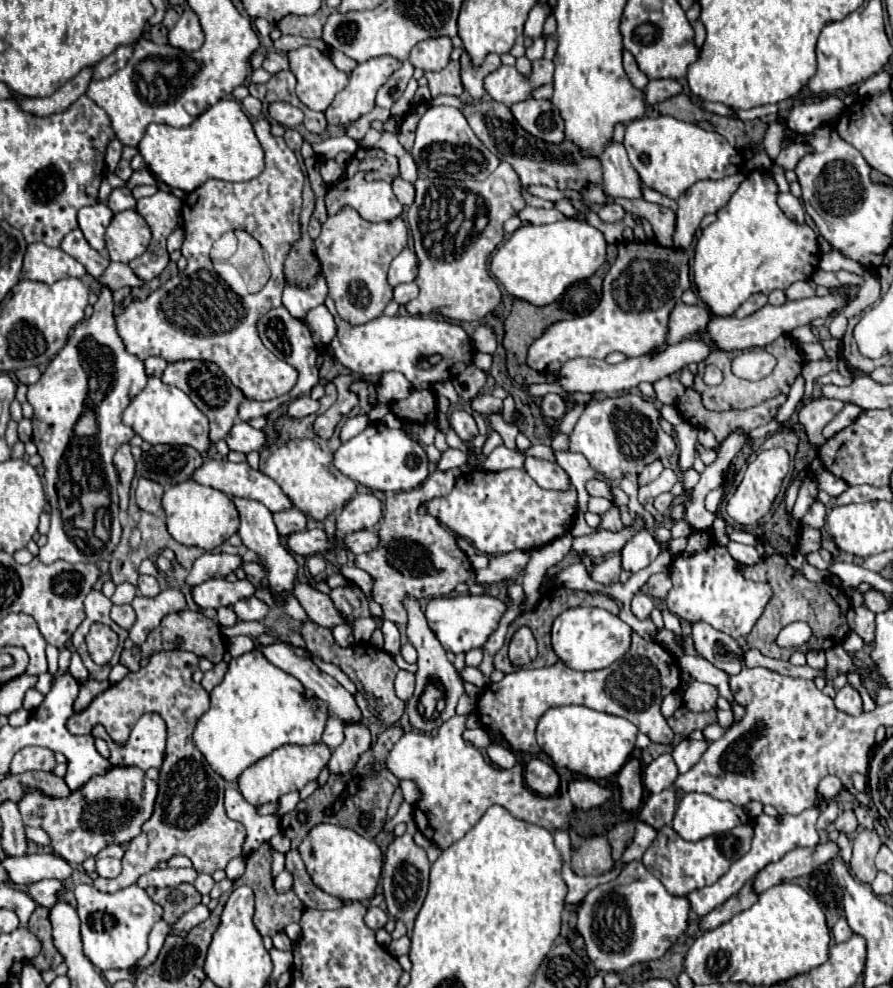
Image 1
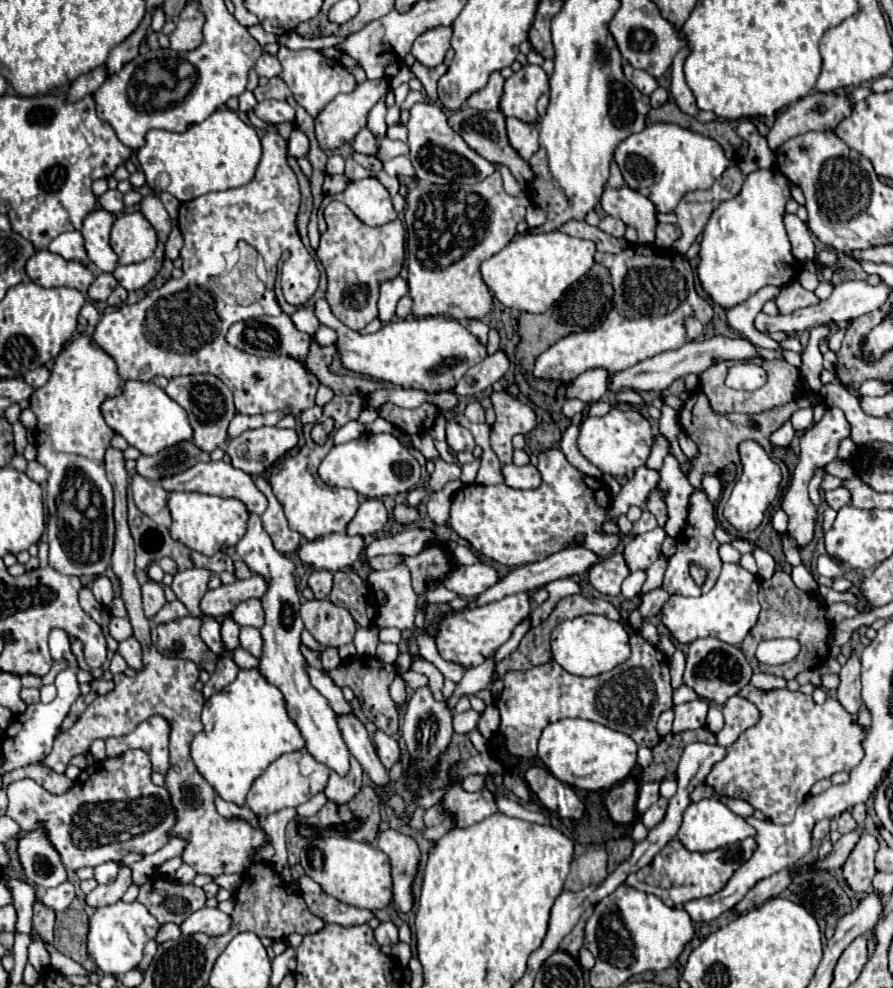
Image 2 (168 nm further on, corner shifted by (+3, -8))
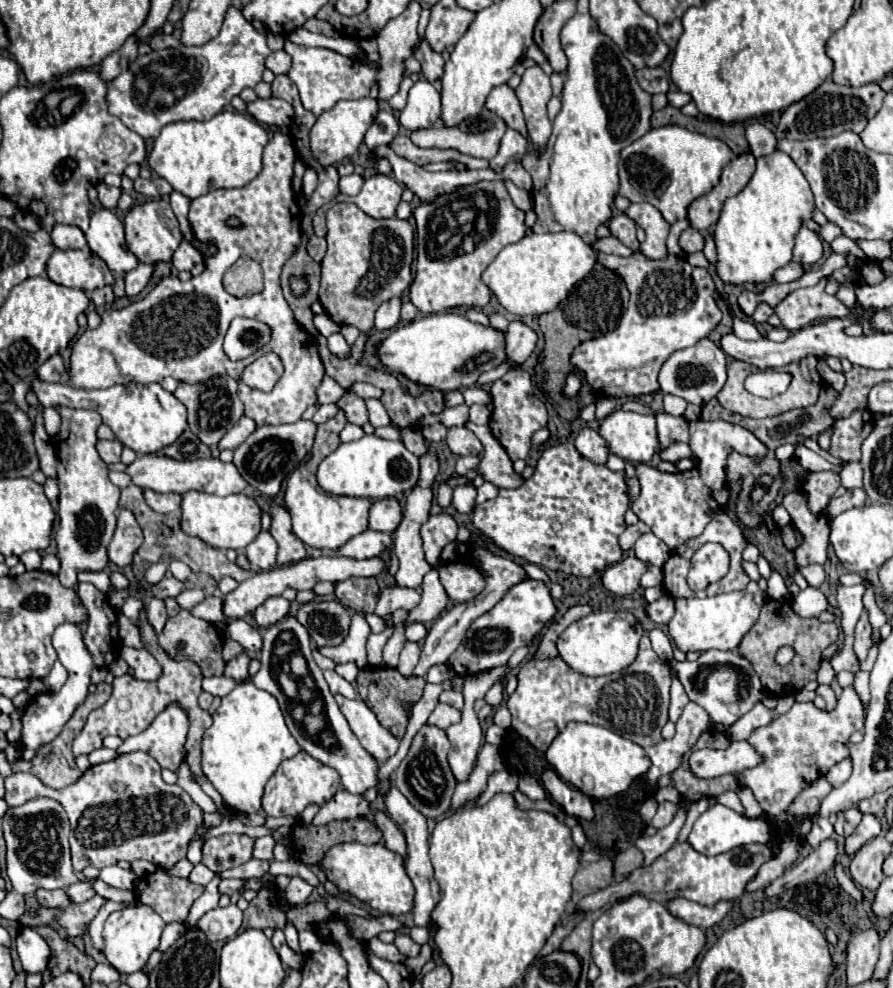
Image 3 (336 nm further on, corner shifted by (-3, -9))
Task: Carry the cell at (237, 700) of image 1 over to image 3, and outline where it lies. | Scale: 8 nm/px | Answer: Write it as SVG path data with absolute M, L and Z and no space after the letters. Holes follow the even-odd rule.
M247 680L221 698L221 706L213 714L213 724L203 734L201 750L203 774L223 800L235 812L243 814L261 810L261 796L267 780L283 760L299 754L301 746L289 732L277 698Z

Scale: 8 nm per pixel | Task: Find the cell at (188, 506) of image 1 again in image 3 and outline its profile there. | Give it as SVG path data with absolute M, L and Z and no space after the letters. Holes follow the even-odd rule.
M191 490L183 494L181 510L183 510L181 530L189 536L197 536L199 540L203 540L213 548L241 550L249 542L253 542L255 536L261 532L261 508L251 496L245 496L245 494L241 496L231 494L221 498L221 496Z

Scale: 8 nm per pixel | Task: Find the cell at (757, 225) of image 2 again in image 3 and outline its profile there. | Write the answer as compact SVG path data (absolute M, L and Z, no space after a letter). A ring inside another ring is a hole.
M775 150L771 156L757 158L757 170L751 178L751 182L733 198L725 200L721 216L715 224L713 236L715 236L715 246L717 246L717 262L715 262L715 272L725 284L765 284L773 280L775 270L783 268L785 264L791 262L791 252L793 252L793 242L795 234L801 228L801 222L805 218L811 218L815 204L813 204L813 194L809 188L809 182L801 174L801 170L793 164L793 160Z

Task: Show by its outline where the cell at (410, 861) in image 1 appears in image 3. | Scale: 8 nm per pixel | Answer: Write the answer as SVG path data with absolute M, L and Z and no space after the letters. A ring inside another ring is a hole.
M377 812L375 820L377 820L377 828L381 828L381 832L383 832L385 846L389 850L401 854L403 858L407 858L407 842L405 842L403 832L399 830L399 826L387 814L383 814L383 812Z

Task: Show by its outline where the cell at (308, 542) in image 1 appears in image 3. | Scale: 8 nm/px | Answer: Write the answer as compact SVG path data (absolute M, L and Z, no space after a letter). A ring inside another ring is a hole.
M365 530L359 536L353 536L347 540L341 548L333 550L333 556L339 558L353 558L353 560L367 560L375 558L381 552L385 552L391 544L391 536L375 530Z

